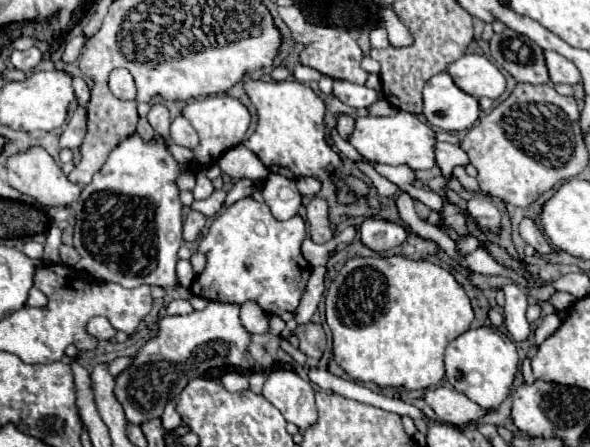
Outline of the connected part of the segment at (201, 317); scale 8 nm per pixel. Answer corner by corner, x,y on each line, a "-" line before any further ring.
208,302
200,312
186,316
162,316
158,336
148,340
134,364
116,376
114,394
122,402
128,422
142,424
146,418
162,416
162,410
174,394
180,394
190,378
202,376
210,368
240,366
252,338
240,320
240,304

